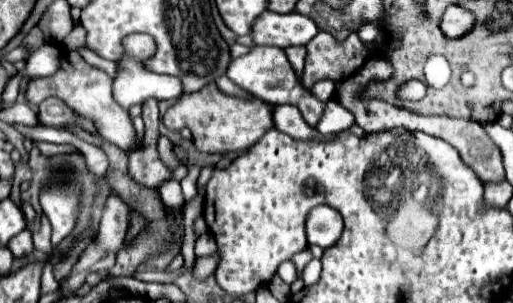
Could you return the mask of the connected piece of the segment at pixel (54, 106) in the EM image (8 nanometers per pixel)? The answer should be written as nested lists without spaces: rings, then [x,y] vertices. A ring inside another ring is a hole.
[[[48,97],[40,103],[40,123],[48,125],[48,127],[62,127],[62,125],[78,125],[88,133],[96,133],[94,125],[88,119],[78,117],[72,109],[68,109],[68,105],[64,105],[58,97]]]

